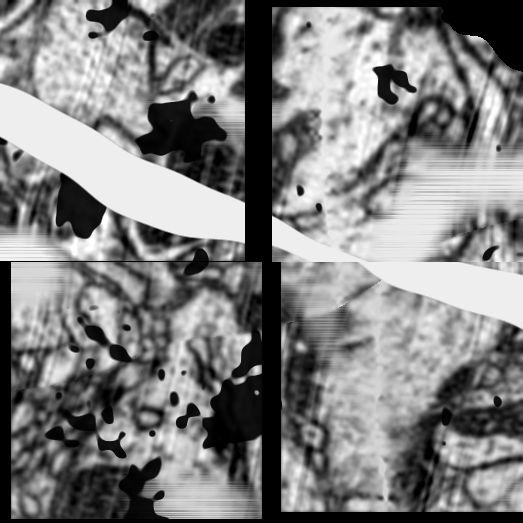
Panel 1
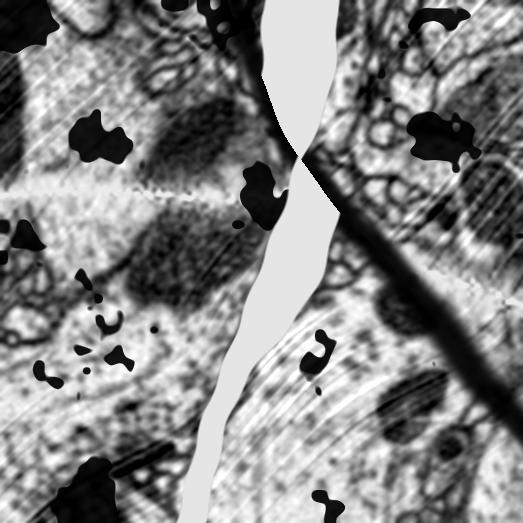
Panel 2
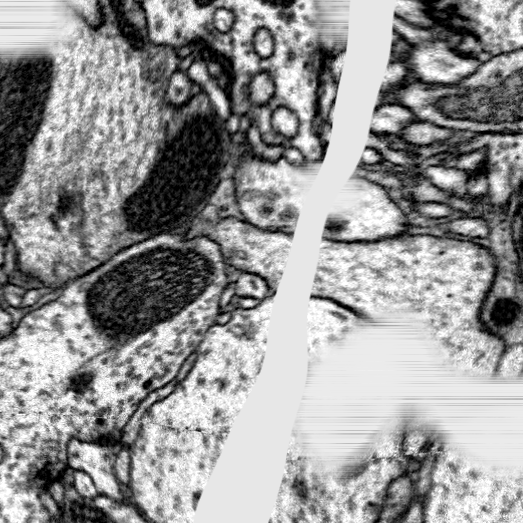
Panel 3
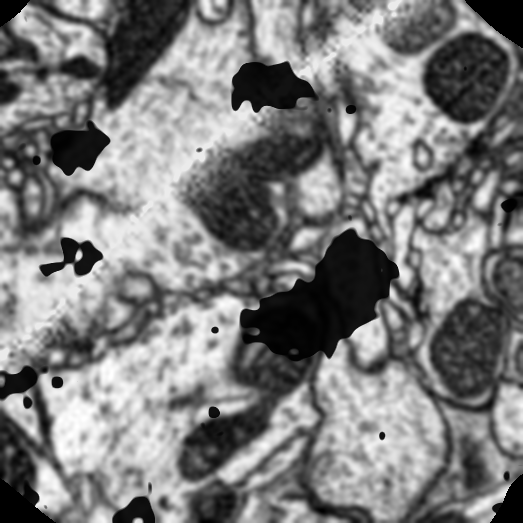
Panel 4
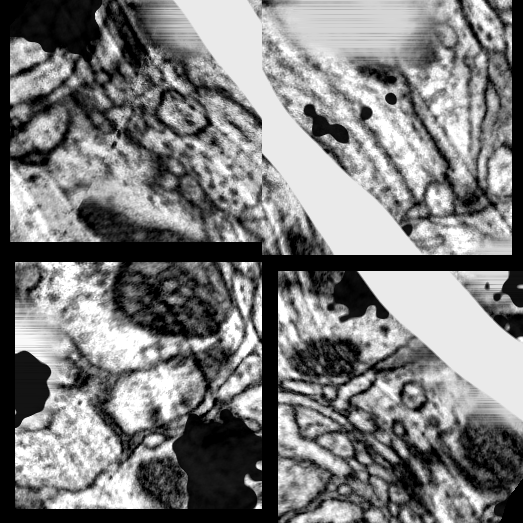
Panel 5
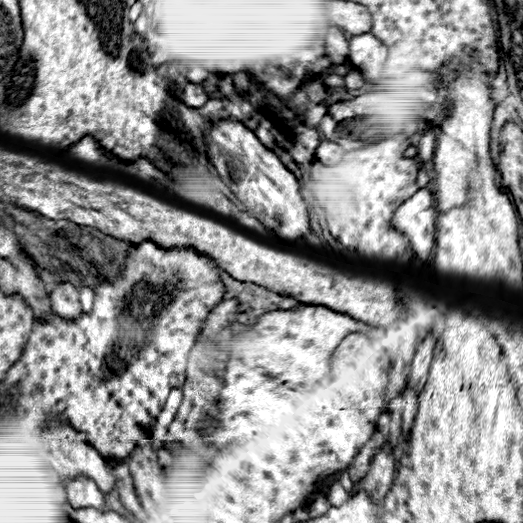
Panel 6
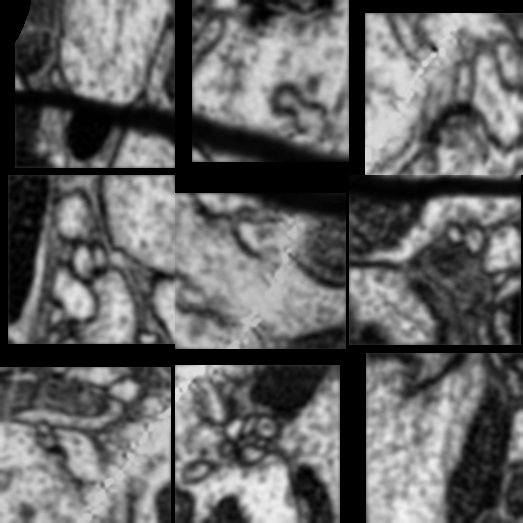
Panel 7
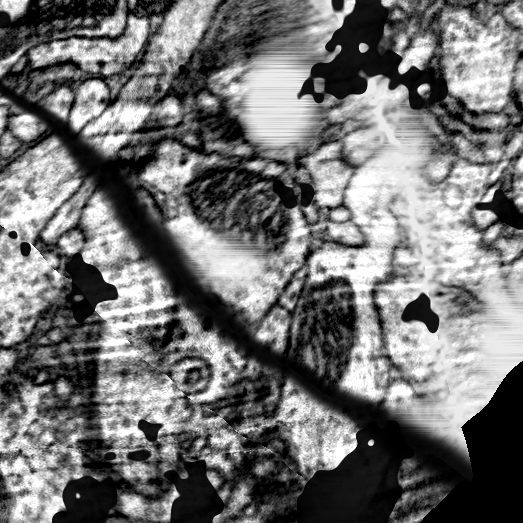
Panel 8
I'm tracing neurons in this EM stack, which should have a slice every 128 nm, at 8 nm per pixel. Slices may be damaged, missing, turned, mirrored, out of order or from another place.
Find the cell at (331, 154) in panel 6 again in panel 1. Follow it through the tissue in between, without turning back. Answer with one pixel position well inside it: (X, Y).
(58, 368)

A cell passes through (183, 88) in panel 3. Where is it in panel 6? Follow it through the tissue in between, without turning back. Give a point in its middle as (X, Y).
(195, 96)

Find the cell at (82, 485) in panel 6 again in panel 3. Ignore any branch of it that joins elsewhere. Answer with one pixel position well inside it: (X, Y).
(82, 482)

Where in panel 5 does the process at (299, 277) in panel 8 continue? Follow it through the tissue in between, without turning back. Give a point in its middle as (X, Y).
(243, 290)

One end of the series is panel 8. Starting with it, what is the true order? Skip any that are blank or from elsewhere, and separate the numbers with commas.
8, 5, 1, 4, 2, 3, 7, 6

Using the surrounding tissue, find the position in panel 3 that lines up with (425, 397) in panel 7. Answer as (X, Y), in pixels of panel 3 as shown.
(68, 140)

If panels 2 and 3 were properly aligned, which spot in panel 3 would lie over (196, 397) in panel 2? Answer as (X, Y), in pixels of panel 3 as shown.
(151, 384)

